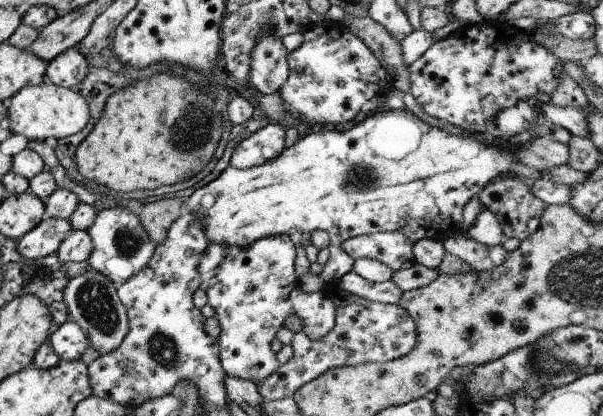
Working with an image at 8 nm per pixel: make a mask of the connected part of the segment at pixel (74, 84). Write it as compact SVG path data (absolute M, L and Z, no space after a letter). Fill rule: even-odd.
M70 48L46 64L45 75L51 84L75 90L87 76L88 60L77 48Z

